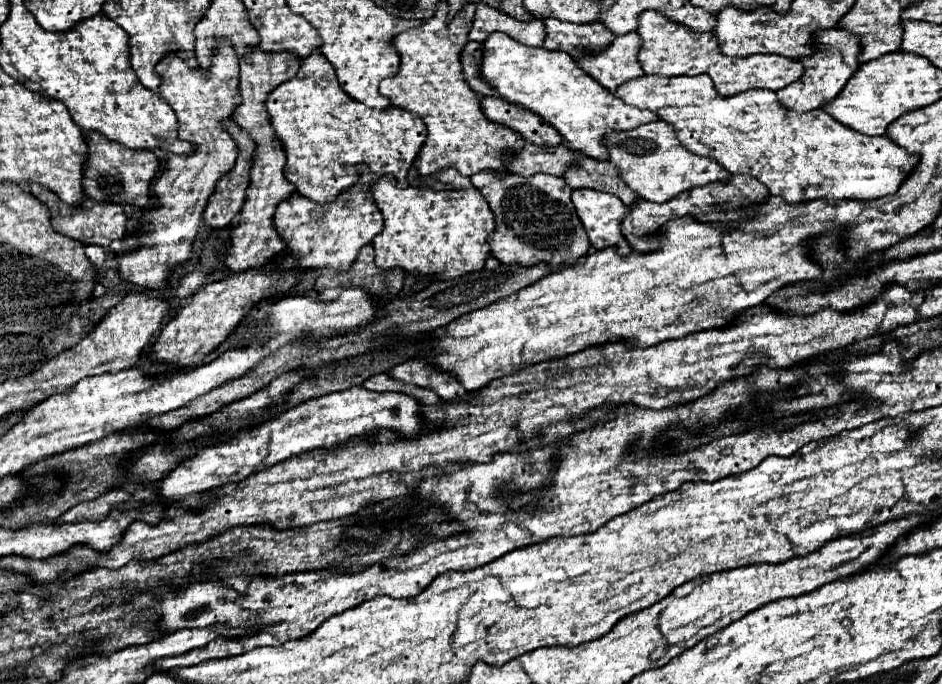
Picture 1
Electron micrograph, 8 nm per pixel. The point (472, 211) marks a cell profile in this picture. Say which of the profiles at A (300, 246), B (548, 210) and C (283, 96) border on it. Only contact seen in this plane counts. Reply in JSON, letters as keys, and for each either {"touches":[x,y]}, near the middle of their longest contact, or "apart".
{"A":{"touches":[378,209]},"B":{"touches":[490,211]},"C":{"touches":[393,179]}}

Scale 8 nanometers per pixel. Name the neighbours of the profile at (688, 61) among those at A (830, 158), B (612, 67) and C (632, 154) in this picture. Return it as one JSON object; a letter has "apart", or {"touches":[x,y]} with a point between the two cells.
{"A":{"touches":[712,83]},"B":{"touches":[638,52]},"C":"apart"}

